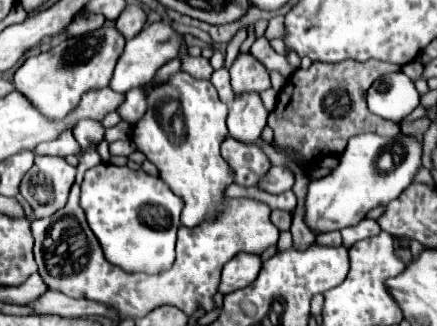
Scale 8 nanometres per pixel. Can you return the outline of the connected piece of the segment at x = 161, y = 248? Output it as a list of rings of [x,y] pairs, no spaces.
[[[102,162],[84,174],[82,182],[82,196],[80,206],[86,212],[86,220],[94,236],[100,240],[104,256],[120,266],[126,272],[146,272],[146,274],[160,274],[174,264],[174,244],[176,244],[176,230],[180,228],[180,212],[182,212],[182,198],[178,198],[166,182],[158,176],[150,176],[144,170],[132,170],[128,166],[114,166]]]

